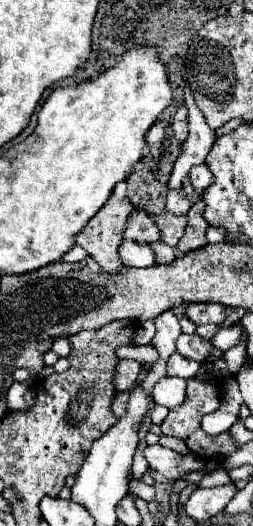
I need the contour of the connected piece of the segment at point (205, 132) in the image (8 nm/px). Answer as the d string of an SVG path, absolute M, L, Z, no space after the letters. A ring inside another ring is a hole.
M184 83L184 105L188 109L188 129L190 135L184 141L182 153L174 163L172 175L170 175L170 189L182 189L182 179L188 175L190 167L202 165L206 161L206 155L212 147L212 143L216 141L216 133L214 129L208 127L202 111L196 107L196 101L192 97L190 87Z

